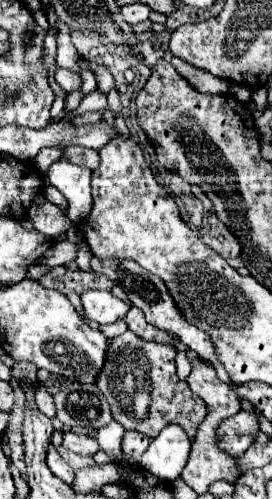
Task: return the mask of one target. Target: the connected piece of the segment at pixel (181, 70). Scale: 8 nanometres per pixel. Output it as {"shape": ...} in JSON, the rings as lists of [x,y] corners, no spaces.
{"shape":[[[172,58],[170,62],[178,70],[178,74],[184,76],[196,90],[208,92],[208,94],[226,94],[226,90],[228,90],[226,80],[222,80],[222,78],[202,70],[202,68],[194,68],[192,64],[182,62],[182,58]]]}

